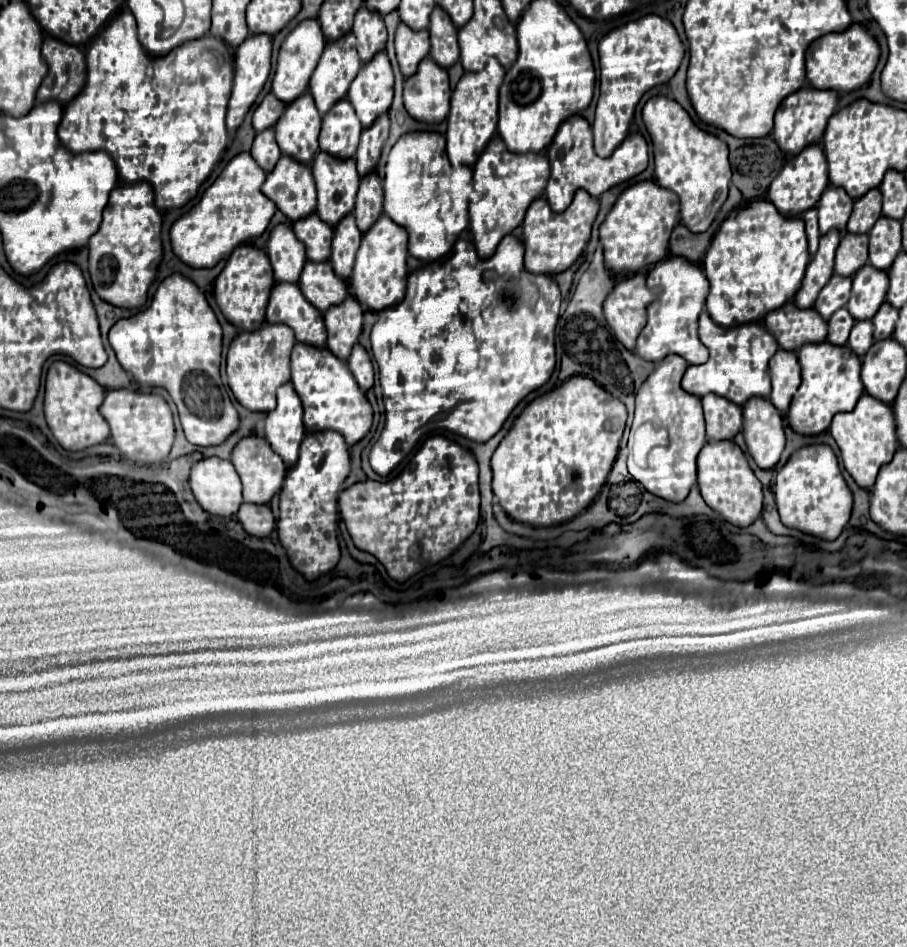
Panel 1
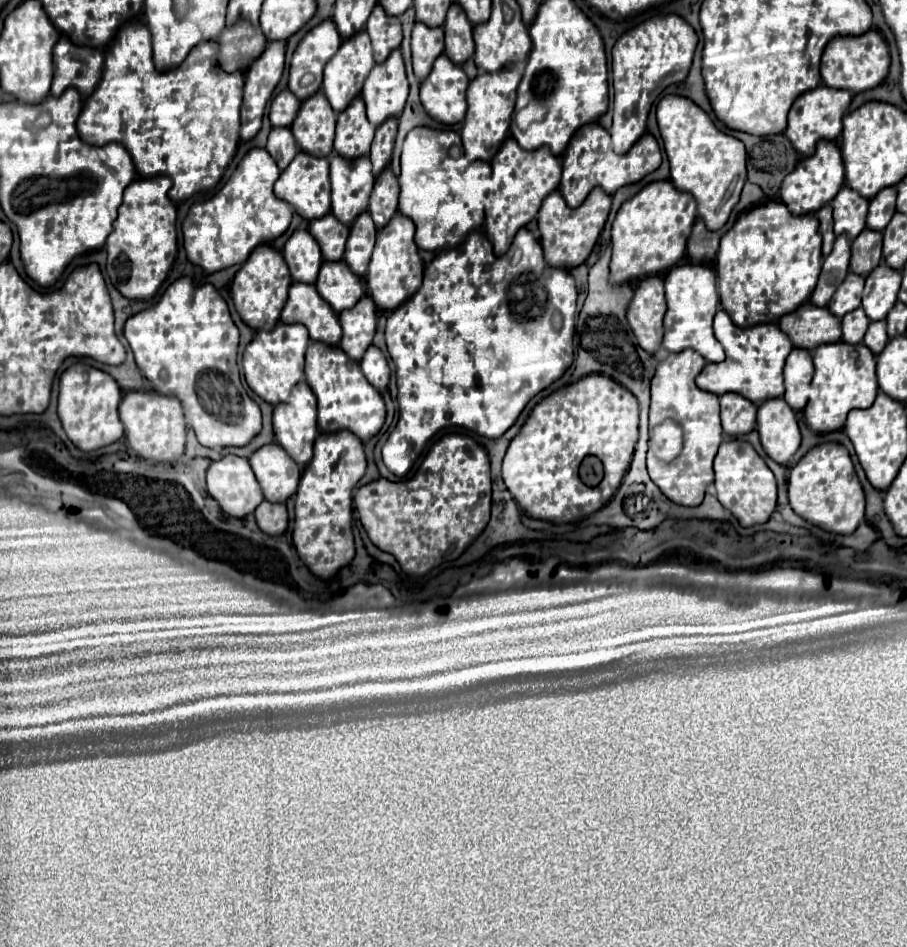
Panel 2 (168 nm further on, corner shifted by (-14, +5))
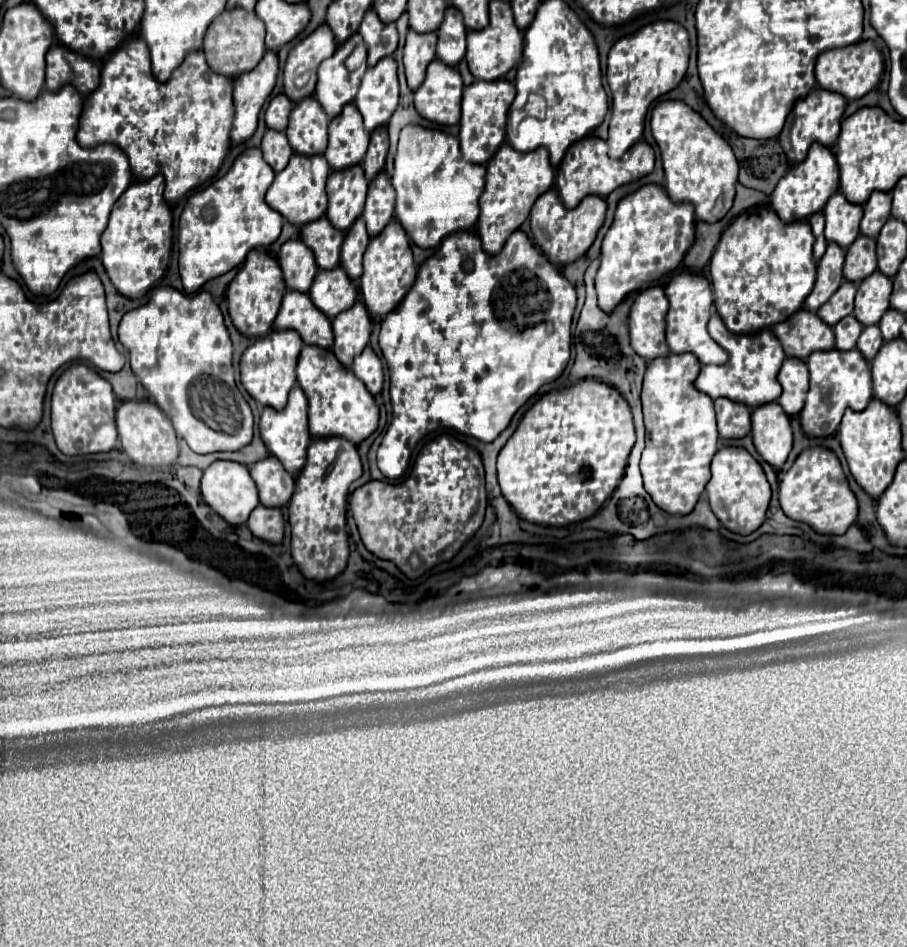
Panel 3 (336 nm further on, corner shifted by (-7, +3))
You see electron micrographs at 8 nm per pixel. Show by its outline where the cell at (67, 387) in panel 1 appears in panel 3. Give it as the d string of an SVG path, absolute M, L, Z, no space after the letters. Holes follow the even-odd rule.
M71 365L57 379L51 399L51 427L57 447L65 455L87 455L111 451L117 445L115 427L115 395L101 375L87 365Z

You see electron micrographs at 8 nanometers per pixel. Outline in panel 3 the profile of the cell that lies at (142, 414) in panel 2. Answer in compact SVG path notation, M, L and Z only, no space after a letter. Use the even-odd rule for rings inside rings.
M123 401L117 407L117 431L123 451L141 467L169 467L175 463L179 445L169 417L151 401Z

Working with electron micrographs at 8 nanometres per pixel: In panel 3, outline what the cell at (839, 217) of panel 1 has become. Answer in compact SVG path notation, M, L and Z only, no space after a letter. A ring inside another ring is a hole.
M835 193L825 209L825 237L841 247L849 247L859 235L859 221L863 217L863 207L849 203L843 193Z

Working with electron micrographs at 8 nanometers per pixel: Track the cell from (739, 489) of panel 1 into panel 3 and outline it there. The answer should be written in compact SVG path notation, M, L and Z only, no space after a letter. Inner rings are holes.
M723 447L711 461L711 481L707 483L707 495L713 513L733 533L749 535L763 521L771 499L771 487L761 465L743 447Z

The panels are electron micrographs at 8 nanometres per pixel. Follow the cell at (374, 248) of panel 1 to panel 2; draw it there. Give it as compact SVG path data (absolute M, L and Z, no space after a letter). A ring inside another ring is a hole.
M396 213L390 219L390 223L384 229L380 229L376 235L376 247L366 275L366 287L374 303L378 305L378 309L394 311L406 299L410 299L422 285L422 271L424 271L424 263L414 243L414 223L408 217Z

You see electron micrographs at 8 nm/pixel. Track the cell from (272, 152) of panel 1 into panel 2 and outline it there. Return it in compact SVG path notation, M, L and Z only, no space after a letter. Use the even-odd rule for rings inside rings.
M274 127L270 131L266 151L272 155L276 165L284 171L290 165L290 161L294 159L294 155L298 153L298 147L296 147L296 141L292 137L292 131L288 127Z

